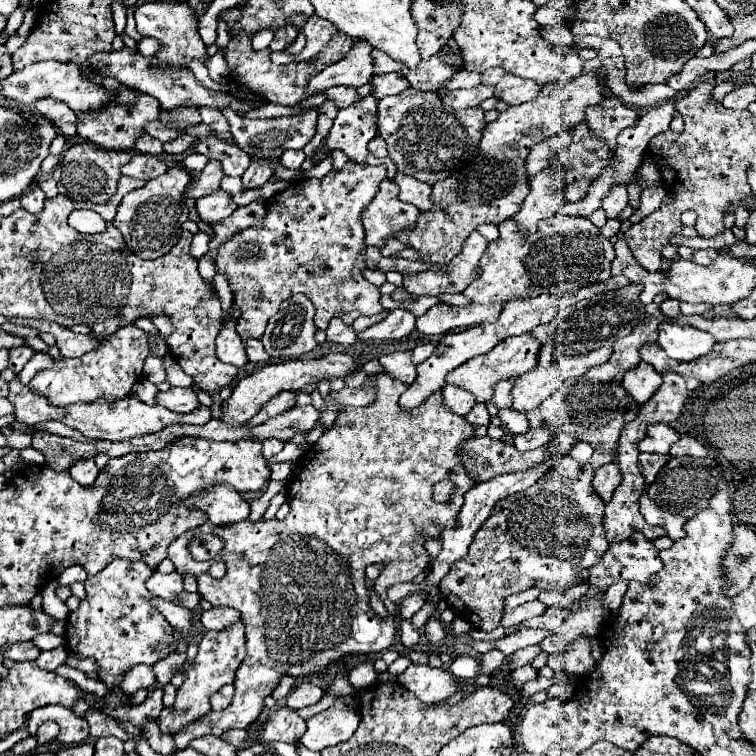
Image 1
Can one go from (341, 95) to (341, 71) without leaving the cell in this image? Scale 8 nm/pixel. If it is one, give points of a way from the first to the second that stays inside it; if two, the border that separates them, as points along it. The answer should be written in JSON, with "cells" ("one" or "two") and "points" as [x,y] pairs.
{"cells":"two","points":[[324,91],[328,90],[328,88],[341,85],[355,86],[357,88]]}

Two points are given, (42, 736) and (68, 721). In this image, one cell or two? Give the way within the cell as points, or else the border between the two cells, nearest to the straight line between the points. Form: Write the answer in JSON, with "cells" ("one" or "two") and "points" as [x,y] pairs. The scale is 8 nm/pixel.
{"cells":"two","points":[[35,736],[37,729],[40,727],[40,724],[42,722],[54,721],[59,726],[59,734],[56,741]]}

